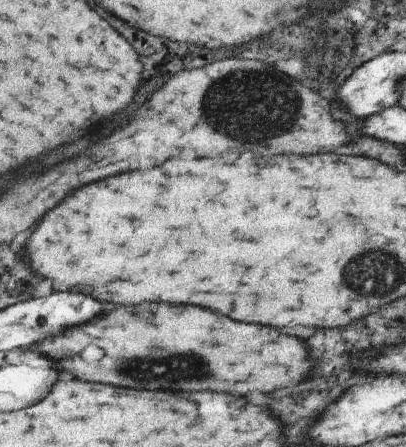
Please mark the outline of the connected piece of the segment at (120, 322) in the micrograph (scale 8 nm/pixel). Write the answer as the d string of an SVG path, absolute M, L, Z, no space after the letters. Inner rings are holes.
M160 303L156 309L152 305L142 305L142 309L136 311L136 307L116 307L114 313L102 315L94 319L94 323L86 323L86 327L74 327L70 331L64 331L62 335L54 339L46 339L40 343L38 351L50 355L58 363L58 371L66 371L76 375L82 381L98 381L98 383L110 383L118 387L138 387L138 389L170 389L170 391L224 391L230 395L246 393L246 391L260 391L268 393L274 391L274 387L290 387L298 383L306 369L310 367L310 361L306 359L306 351L302 343L294 337L286 337L276 329L260 327L260 325L244 325L234 323L228 317L216 315L202 307L184 307L184 305L170 305ZM158 323L158 335L152 333L152 325ZM88 345L98 345L106 351L104 359L98 363L84 363L82 351Z

